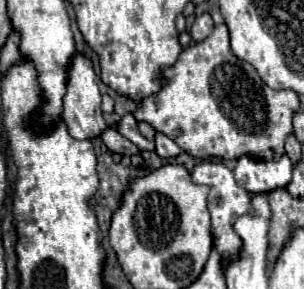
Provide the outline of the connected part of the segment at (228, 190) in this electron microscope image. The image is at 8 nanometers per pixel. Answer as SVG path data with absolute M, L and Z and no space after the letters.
M200 162L200 164L196 164L194 170L192 170L192 182L210 188L208 210L210 210L210 216L212 216L212 236L214 236L214 244L212 246L222 256L222 268L226 270L234 260L240 258L242 238L236 234L234 222L240 216L246 216L246 214L254 212L252 210L252 198L250 198L250 194L244 188L240 188L236 184L234 174L222 162Z

